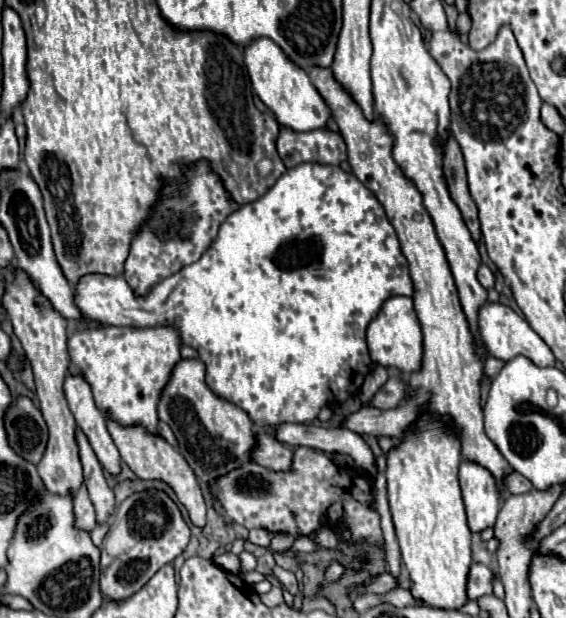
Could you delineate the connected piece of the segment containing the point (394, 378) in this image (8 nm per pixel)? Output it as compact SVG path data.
M388 368L388 380L386 384L374 394L374 398L370 400L370 406L380 408L380 410L388 410L388 408L396 408L398 402L402 402L406 398L406 384L404 380L400 380L402 376L398 374L396 368Z

